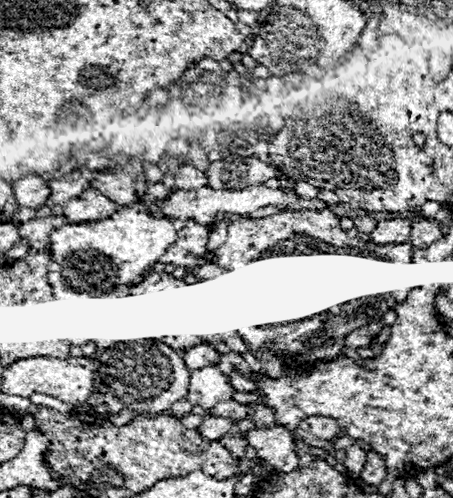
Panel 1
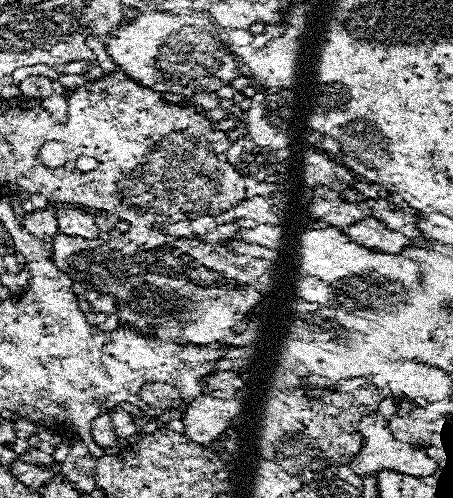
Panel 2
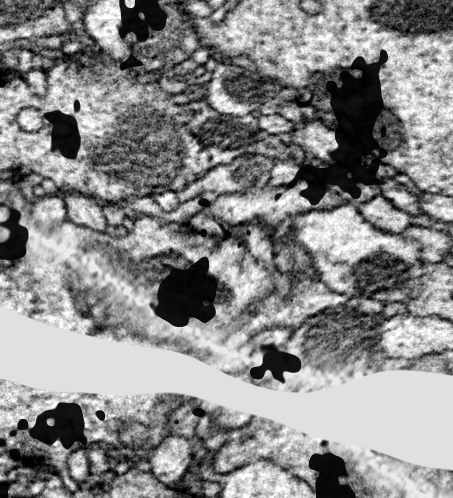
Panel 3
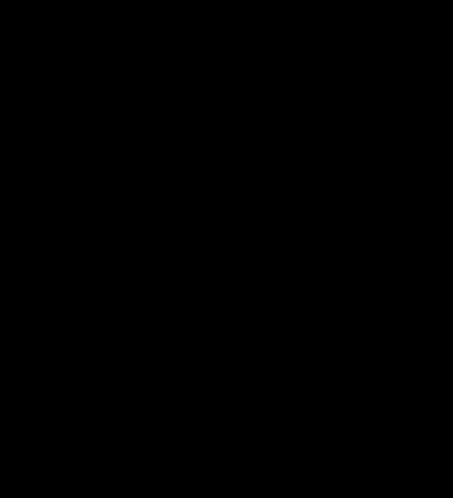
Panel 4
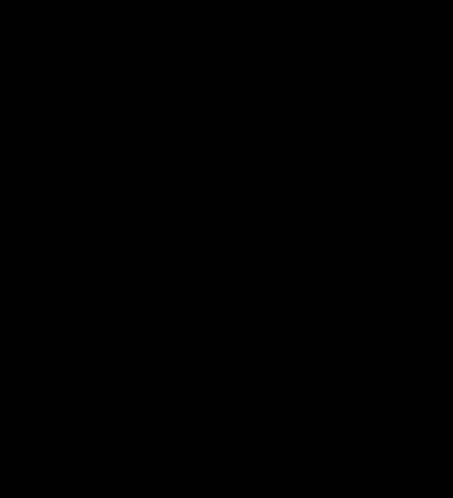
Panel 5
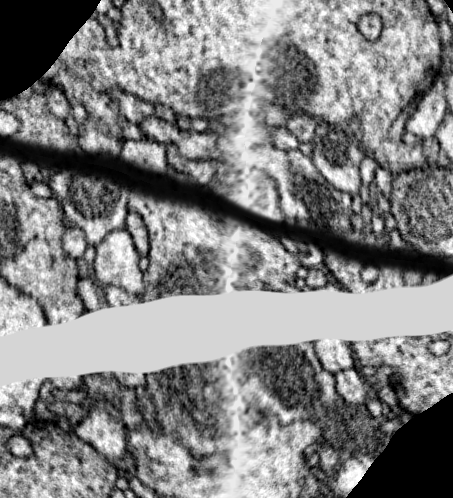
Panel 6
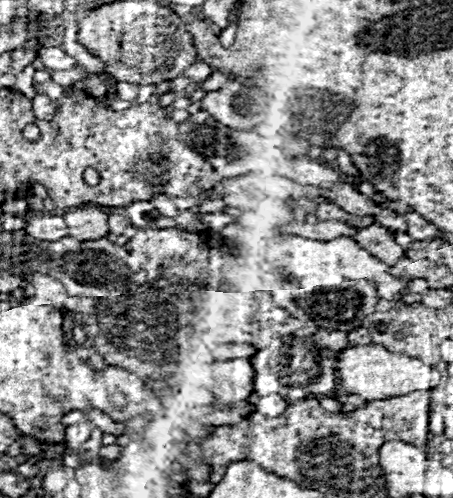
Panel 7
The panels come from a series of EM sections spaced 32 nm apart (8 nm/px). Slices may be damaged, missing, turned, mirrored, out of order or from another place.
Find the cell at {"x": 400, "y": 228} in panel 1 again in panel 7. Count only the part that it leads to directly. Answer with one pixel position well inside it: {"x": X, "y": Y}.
{"x": 85, "y": 224}

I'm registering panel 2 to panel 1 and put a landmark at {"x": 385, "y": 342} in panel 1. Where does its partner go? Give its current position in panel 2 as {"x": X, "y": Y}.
{"x": 82, "y": 308}

